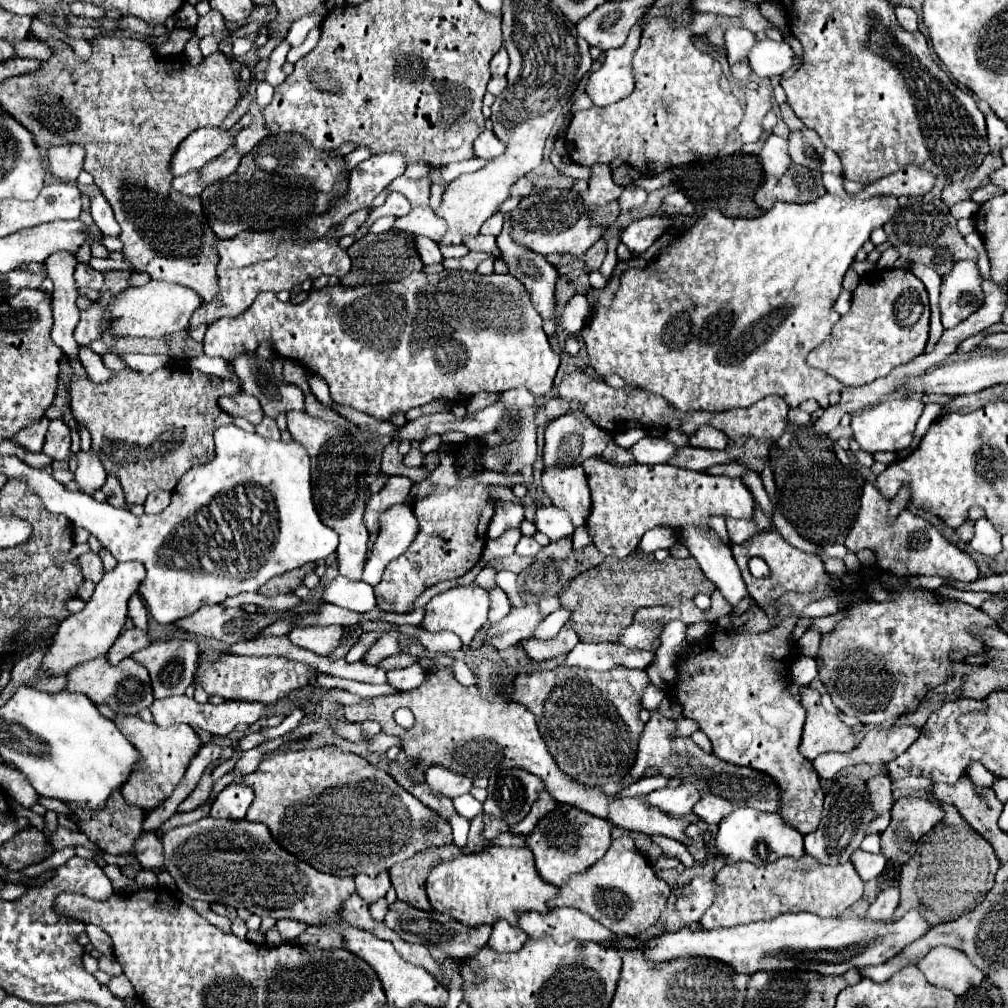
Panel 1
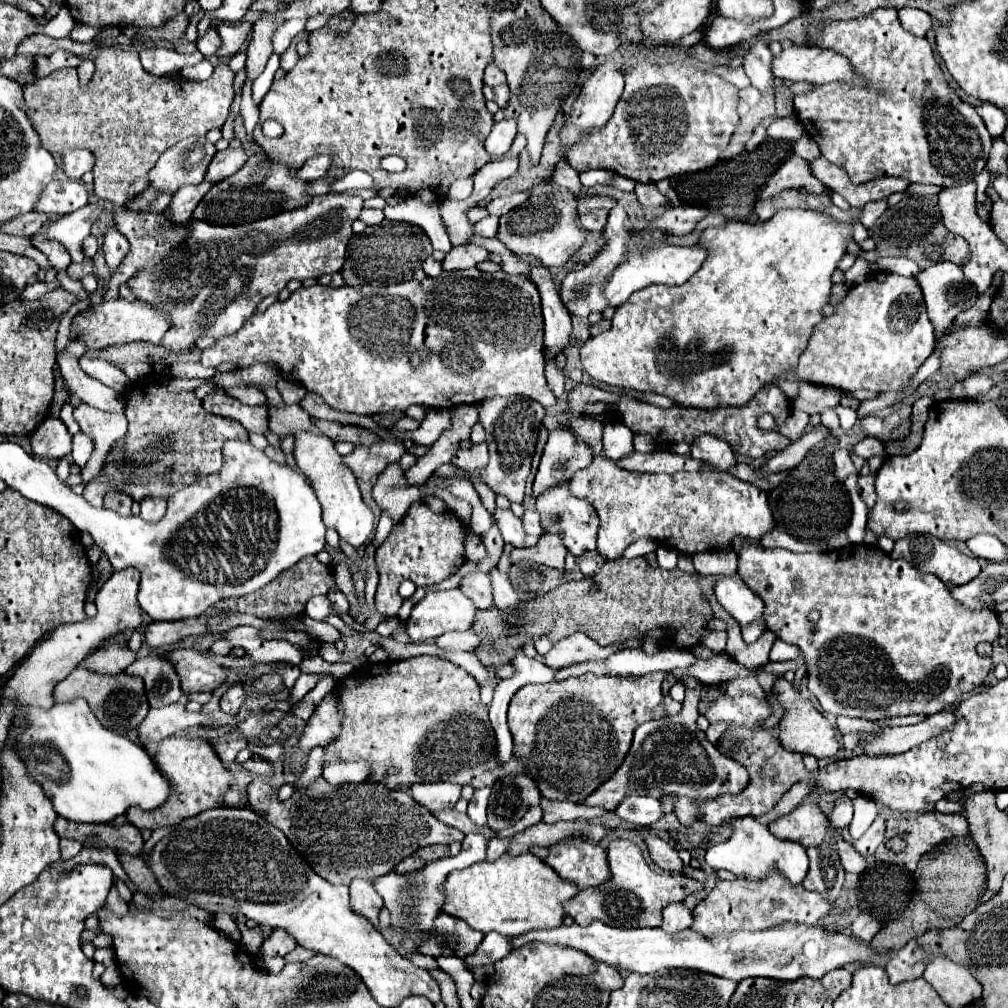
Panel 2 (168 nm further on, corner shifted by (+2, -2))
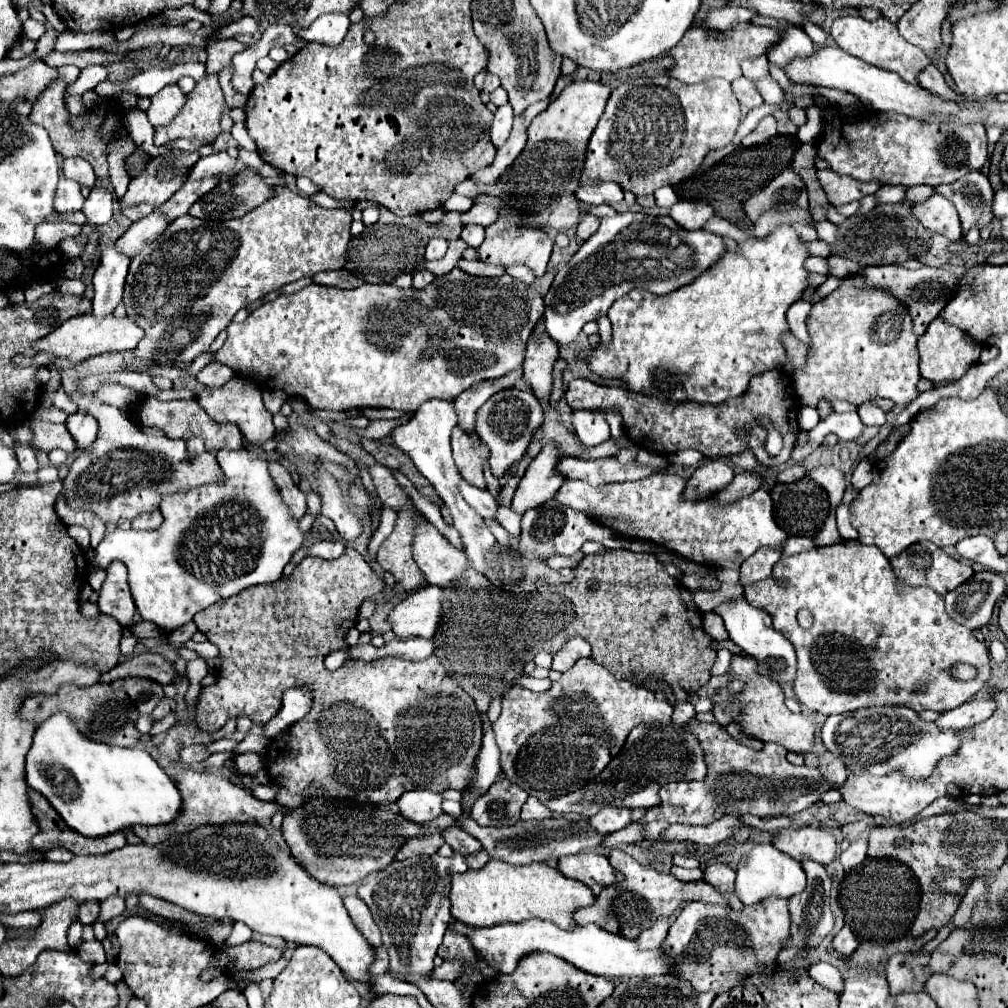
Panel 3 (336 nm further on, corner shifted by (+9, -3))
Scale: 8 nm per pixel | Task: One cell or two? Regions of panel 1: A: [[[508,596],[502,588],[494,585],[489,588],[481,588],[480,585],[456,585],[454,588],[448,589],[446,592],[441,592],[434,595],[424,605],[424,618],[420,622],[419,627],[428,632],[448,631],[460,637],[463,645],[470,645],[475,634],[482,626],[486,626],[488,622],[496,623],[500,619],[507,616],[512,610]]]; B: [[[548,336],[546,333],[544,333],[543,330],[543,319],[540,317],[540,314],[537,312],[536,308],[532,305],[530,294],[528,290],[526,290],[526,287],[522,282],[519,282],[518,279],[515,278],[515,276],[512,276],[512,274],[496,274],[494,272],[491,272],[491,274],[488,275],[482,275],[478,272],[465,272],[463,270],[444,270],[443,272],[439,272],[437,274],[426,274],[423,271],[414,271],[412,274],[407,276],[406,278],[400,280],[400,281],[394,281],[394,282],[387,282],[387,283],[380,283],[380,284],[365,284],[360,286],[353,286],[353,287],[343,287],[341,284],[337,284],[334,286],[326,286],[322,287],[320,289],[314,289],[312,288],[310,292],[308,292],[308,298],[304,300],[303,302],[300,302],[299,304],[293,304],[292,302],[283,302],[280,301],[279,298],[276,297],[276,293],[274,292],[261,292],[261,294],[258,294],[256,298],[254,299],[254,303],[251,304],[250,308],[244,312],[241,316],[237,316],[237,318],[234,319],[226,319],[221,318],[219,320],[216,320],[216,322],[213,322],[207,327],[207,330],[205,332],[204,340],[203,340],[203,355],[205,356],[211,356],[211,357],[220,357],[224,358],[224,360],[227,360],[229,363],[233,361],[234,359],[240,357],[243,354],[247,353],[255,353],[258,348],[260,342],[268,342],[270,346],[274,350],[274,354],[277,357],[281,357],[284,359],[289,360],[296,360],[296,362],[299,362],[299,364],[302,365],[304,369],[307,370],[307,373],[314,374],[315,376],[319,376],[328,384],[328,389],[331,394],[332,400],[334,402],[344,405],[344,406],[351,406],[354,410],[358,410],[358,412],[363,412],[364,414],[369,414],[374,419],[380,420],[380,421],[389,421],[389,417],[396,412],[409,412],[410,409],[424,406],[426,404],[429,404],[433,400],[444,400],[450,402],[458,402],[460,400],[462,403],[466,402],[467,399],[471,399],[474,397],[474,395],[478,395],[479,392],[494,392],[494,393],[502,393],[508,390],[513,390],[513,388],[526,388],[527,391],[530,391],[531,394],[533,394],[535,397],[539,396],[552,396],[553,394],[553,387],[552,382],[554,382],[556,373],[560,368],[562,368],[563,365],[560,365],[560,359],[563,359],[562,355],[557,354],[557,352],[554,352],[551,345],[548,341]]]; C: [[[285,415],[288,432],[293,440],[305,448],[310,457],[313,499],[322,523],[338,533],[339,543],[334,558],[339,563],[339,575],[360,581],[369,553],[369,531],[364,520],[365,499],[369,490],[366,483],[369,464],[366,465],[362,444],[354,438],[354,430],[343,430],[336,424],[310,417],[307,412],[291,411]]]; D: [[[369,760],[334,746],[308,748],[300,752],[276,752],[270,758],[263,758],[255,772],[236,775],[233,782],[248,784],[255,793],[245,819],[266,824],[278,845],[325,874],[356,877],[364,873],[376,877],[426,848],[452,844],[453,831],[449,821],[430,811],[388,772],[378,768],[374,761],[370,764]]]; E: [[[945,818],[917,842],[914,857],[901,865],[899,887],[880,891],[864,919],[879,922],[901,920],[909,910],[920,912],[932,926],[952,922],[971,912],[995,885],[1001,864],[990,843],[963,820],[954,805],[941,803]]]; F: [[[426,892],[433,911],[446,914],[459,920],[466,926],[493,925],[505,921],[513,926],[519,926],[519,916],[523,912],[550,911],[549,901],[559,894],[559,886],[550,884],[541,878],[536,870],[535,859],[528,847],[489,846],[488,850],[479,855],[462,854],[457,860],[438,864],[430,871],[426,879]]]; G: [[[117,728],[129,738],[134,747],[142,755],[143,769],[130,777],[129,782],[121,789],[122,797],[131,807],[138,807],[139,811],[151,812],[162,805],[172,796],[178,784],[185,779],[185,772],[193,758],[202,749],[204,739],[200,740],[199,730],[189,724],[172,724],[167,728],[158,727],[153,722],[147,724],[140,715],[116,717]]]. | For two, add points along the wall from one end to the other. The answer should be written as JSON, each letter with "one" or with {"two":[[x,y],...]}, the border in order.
{"A":{"two":[[485,588],[484,590],[489,598],[487,610],[487,618],[489,620]]},"B":"one","C":"one","D":"one","E":{"two":[[899,887],[899,900],[892,914],[893,920]]},"F":"one","G":"one"}

